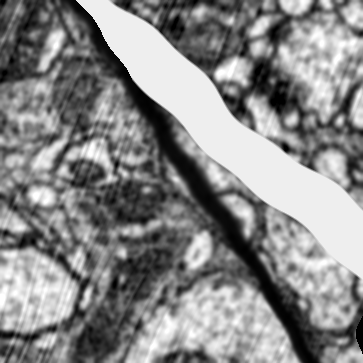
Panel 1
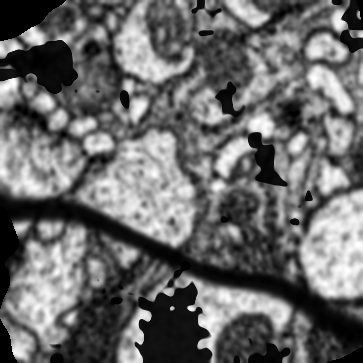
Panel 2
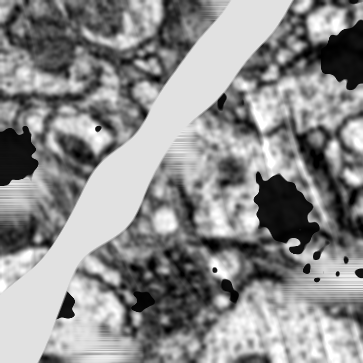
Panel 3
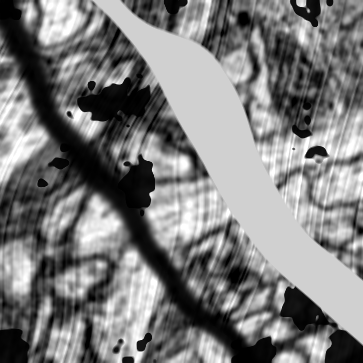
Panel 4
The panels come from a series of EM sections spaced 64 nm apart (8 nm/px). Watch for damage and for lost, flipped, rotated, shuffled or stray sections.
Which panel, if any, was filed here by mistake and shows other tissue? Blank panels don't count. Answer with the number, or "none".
4

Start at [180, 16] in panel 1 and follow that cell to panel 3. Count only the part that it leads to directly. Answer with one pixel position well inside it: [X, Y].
[199, 15]

